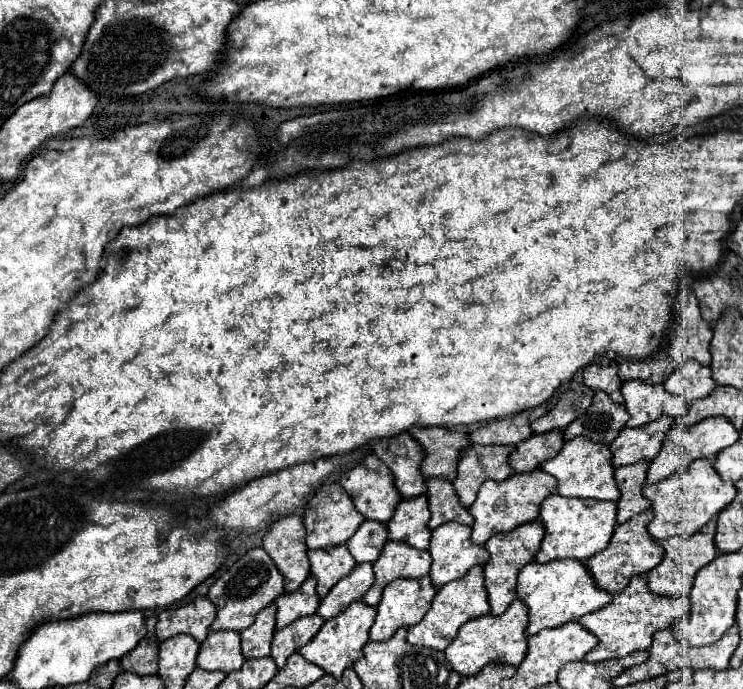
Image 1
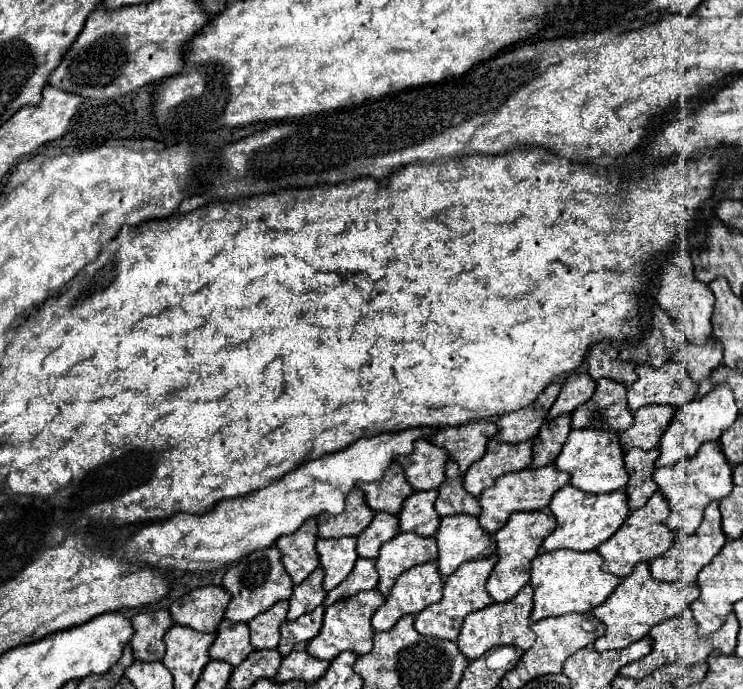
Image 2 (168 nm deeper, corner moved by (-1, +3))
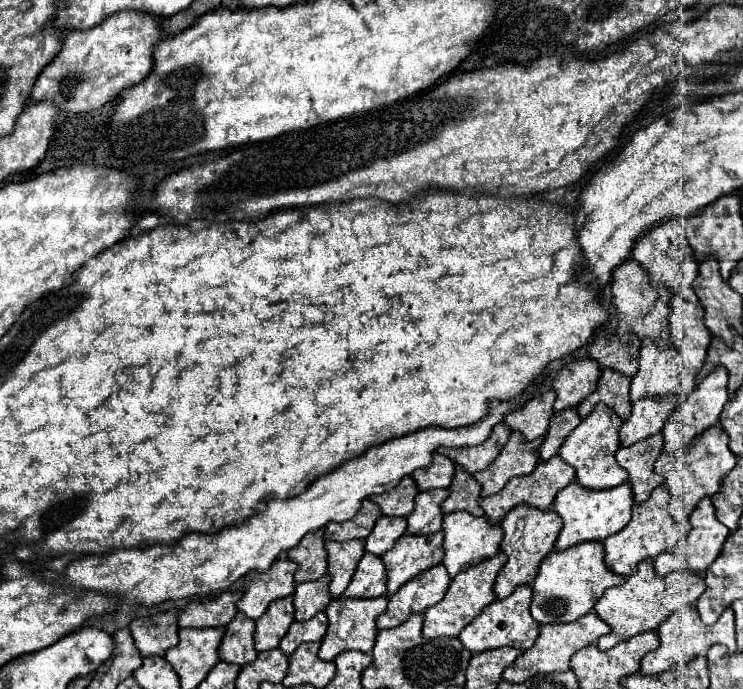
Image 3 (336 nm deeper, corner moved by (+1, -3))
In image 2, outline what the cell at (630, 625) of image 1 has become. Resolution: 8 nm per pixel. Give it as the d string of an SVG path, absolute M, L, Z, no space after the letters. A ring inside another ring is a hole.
M648 563L636 565L636 571L622 579L618 589L604 601L602 605L592 609L592 615L598 617L606 625L606 633L596 639L594 649L596 651L612 651L612 649L624 649L632 645L634 641L640 641L650 633L650 629L670 617L676 617L684 611L684 607L692 605L698 599L698 585L688 581L676 581L676 583L662 583L650 577Z

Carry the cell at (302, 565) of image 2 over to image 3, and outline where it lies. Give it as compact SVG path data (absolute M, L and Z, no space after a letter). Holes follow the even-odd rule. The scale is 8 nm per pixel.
M314 531L302 537L302 541L288 551L288 557L298 563L296 581L316 581L328 569L328 555L324 549L324 531Z

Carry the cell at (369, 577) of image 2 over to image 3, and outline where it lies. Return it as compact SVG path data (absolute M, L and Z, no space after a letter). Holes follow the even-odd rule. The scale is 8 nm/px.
M364 553L362 561L358 563L358 569L352 577L352 583L344 591L346 597L380 597L388 595L386 589L386 569L378 555Z

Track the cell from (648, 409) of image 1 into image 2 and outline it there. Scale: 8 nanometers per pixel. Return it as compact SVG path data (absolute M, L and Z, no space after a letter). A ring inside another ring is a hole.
M668 361L660 369L638 365L636 375L638 381L628 387L628 409L632 413L646 405L672 405L680 409L690 403L698 391L698 385L676 361Z

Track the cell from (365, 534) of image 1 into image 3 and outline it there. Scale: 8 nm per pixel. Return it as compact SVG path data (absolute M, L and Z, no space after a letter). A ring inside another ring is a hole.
M382 515L366 539L366 551L374 553L374 555L384 555L388 549L392 549L396 539L402 537L404 533L406 533L406 519L404 517Z

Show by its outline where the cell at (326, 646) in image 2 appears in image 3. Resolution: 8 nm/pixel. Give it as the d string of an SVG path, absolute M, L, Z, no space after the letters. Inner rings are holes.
M338 597L338 599L332 599L326 607L326 615L328 615L330 623L328 623L328 631L324 635L322 647L320 647L320 659L334 661L336 655L346 649L356 649L362 653L372 651L376 635L378 635L376 619L378 619L378 615L382 615L386 611L386 605L388 605L388 597L372 597L372 599Z

